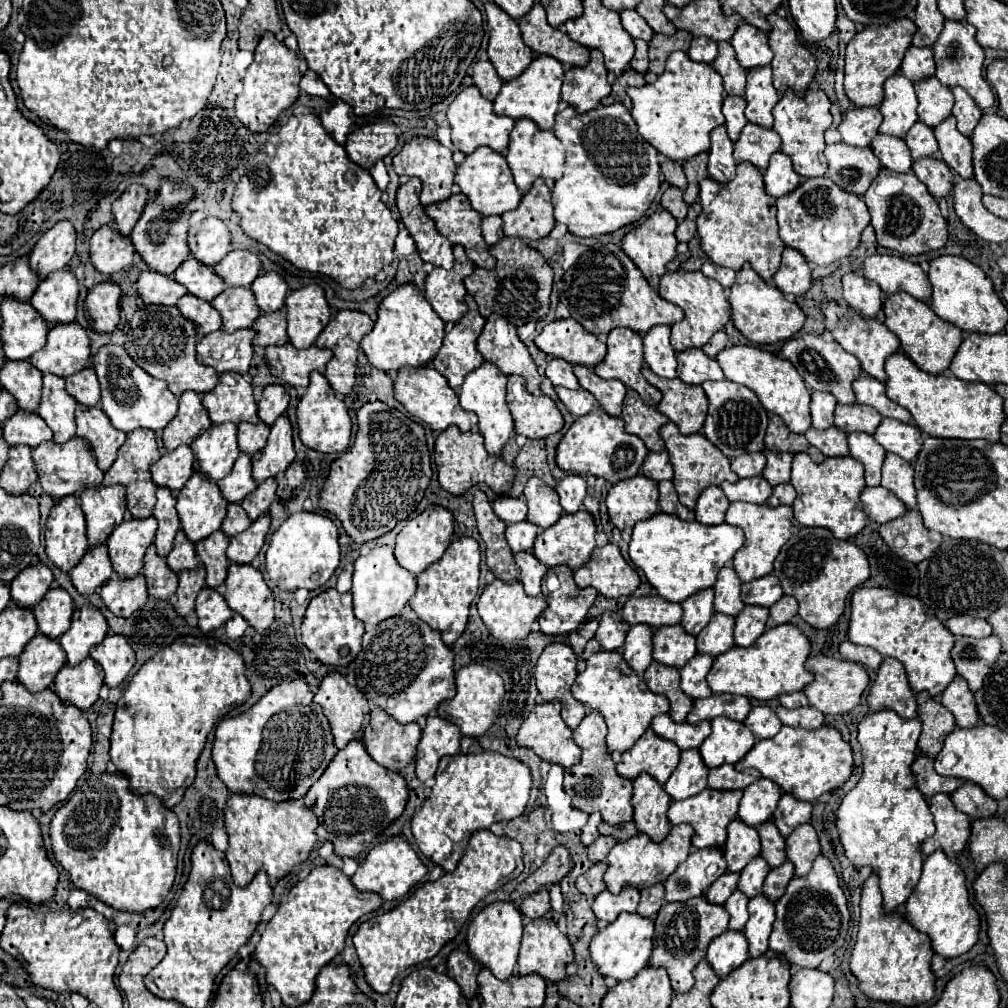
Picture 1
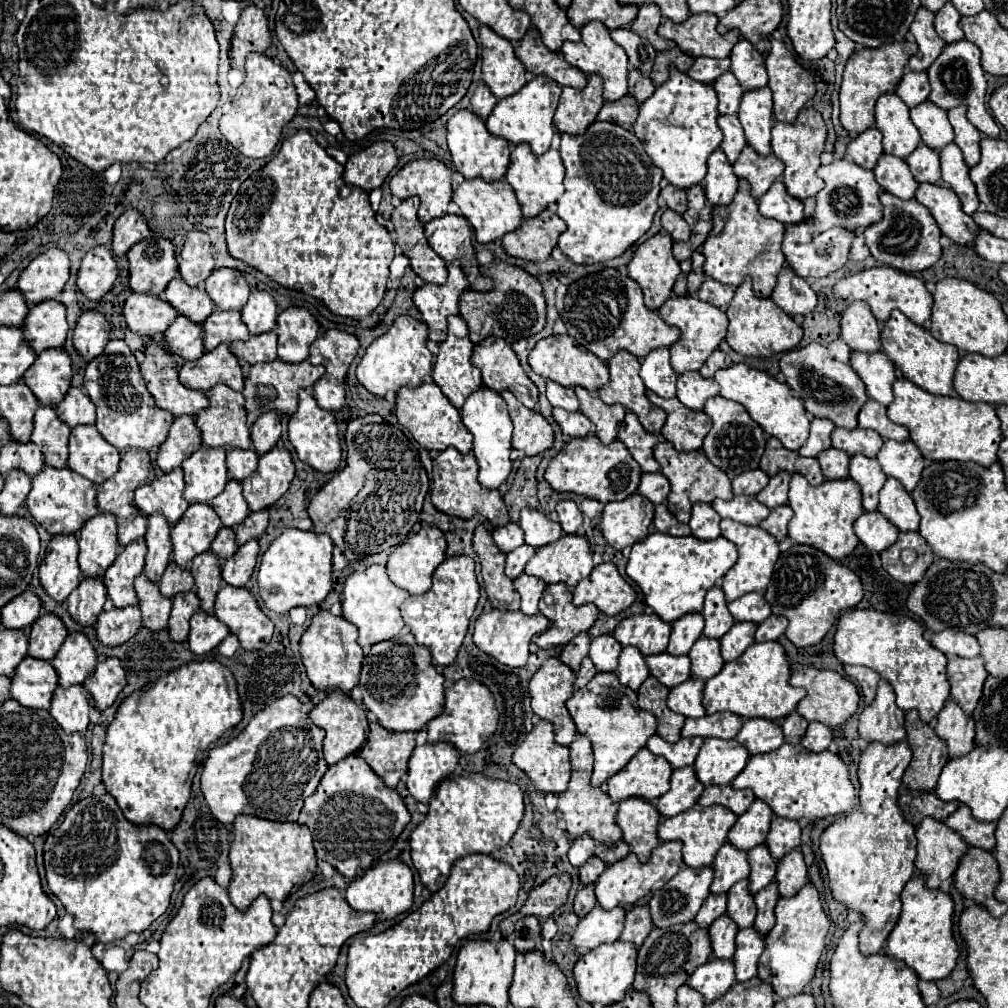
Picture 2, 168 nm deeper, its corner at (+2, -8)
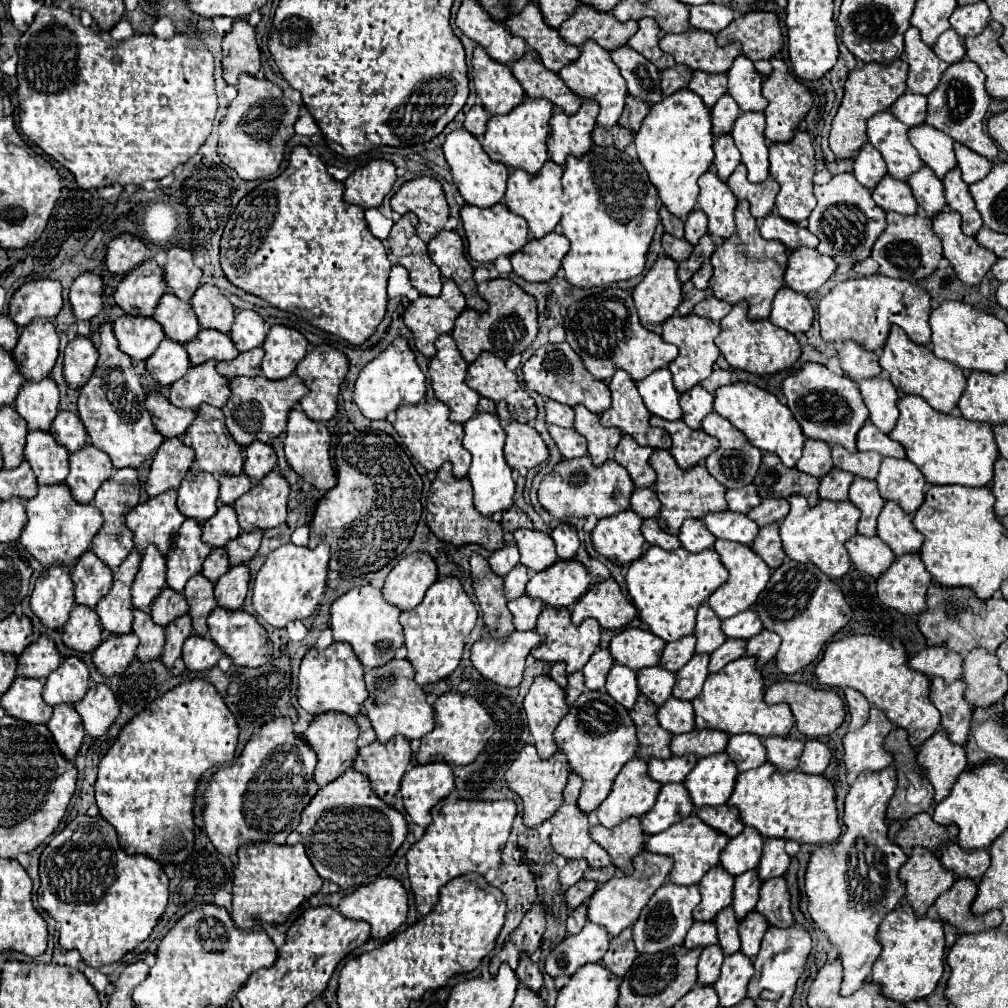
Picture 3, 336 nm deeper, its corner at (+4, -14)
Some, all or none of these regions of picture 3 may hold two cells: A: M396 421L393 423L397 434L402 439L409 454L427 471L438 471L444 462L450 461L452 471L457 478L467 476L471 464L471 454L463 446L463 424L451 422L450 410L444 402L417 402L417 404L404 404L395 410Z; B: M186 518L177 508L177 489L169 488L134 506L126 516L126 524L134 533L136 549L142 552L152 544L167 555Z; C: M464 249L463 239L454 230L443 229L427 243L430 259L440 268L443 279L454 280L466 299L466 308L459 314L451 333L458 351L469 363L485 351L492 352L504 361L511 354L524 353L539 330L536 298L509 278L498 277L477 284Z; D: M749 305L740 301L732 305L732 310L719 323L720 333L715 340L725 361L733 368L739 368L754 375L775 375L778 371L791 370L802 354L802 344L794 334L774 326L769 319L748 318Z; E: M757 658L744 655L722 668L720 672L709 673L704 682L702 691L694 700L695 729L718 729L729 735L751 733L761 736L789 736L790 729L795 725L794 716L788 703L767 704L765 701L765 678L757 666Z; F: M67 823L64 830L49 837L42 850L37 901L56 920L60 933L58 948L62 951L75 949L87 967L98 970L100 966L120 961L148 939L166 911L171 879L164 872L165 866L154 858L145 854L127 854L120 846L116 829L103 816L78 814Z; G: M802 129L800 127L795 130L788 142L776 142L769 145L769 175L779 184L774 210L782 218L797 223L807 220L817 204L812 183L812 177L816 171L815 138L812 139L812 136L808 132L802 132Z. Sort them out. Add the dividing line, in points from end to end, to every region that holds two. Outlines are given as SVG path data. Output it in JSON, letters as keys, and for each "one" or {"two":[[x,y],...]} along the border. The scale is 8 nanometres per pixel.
{"A":"one","B":"one","C":{"two":[[477,284],[477,293],[488,305],[483,310],[466,307]]},"D":"one","E":"one","F":"one","G":"one"}

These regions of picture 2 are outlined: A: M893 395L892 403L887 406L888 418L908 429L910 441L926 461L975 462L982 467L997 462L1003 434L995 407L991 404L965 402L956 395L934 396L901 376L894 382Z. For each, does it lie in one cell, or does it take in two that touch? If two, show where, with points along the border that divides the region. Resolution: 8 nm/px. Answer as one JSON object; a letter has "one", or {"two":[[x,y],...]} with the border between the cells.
{"A":"one"}

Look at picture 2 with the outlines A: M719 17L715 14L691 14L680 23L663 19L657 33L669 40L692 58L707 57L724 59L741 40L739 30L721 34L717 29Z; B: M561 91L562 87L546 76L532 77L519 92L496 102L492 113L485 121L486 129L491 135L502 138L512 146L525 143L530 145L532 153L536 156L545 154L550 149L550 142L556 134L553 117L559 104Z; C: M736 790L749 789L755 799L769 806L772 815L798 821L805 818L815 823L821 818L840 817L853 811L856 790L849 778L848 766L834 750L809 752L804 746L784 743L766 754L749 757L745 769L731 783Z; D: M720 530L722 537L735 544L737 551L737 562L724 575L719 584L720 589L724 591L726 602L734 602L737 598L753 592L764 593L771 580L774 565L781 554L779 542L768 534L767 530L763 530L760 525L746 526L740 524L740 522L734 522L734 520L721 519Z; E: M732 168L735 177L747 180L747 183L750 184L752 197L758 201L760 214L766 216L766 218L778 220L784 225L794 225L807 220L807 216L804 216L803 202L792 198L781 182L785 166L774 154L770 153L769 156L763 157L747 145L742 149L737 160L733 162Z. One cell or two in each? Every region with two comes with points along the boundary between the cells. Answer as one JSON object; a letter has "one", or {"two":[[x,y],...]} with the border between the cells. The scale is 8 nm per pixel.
{"A":"one","B":"one","C":"one","D":"one","E":{"two":[[780,179],[778,178],[756,200]]}}

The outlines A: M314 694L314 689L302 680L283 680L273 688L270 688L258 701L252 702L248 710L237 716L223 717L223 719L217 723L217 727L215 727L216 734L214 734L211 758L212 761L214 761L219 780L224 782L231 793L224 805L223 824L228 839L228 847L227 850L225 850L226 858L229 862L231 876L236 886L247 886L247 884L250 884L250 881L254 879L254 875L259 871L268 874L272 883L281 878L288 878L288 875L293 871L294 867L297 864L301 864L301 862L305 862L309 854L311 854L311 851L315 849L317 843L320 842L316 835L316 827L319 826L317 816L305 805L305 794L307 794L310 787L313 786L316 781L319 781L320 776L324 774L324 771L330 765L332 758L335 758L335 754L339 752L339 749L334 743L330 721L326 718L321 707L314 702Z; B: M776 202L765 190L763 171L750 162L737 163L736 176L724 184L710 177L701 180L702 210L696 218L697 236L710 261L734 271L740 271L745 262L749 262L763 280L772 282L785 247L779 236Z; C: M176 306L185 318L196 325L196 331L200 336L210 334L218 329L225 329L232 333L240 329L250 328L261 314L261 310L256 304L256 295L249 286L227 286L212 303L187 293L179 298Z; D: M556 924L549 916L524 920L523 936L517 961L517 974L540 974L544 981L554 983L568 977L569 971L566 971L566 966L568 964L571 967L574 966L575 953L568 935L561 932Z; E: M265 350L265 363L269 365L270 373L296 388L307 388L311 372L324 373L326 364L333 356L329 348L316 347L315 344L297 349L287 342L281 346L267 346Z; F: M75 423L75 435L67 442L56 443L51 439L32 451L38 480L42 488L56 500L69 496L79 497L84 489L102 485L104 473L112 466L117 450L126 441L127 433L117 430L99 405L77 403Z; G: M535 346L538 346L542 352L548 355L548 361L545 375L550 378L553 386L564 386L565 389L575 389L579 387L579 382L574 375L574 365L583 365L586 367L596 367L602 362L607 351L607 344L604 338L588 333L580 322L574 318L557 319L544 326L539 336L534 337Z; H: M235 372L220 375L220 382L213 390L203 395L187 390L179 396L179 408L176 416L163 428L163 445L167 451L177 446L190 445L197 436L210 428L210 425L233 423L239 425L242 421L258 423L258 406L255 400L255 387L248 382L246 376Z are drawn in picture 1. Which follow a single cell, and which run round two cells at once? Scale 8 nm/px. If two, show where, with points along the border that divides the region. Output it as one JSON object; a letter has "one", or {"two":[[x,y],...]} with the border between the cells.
{"A":{"two":[[231,793],[256,793],[268,800],[274,801],[289,800],[300,796],[304,797]]},"B":"one","C":{"two":[[211,303],[220,314],[223,328]]},"D":"one","E":"one","F":{"two":[[74,435],[84,437],[87,440],[91,446],[95,464],[103,473]]},"G":{"two":[[548,357],[561,357],[573,365]]},"H":{"two":[[201,395],[201,404],[213,424]]}}

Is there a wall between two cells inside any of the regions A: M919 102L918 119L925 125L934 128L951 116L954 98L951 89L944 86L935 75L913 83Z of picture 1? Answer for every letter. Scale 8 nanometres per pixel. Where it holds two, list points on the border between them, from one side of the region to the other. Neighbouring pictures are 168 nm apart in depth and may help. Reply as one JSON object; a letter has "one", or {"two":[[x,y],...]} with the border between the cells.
{"A":"one"}

